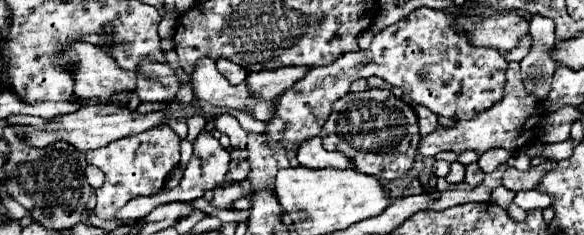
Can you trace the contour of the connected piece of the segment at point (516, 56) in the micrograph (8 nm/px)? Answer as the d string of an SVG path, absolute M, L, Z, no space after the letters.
M528 33L524 38L522 38L516 46L516 48L513 48L512 50L506 52L504 57L506 58L506 61L508 63L510 62L520 62L526 54L528 54L532 42L531 34Z

